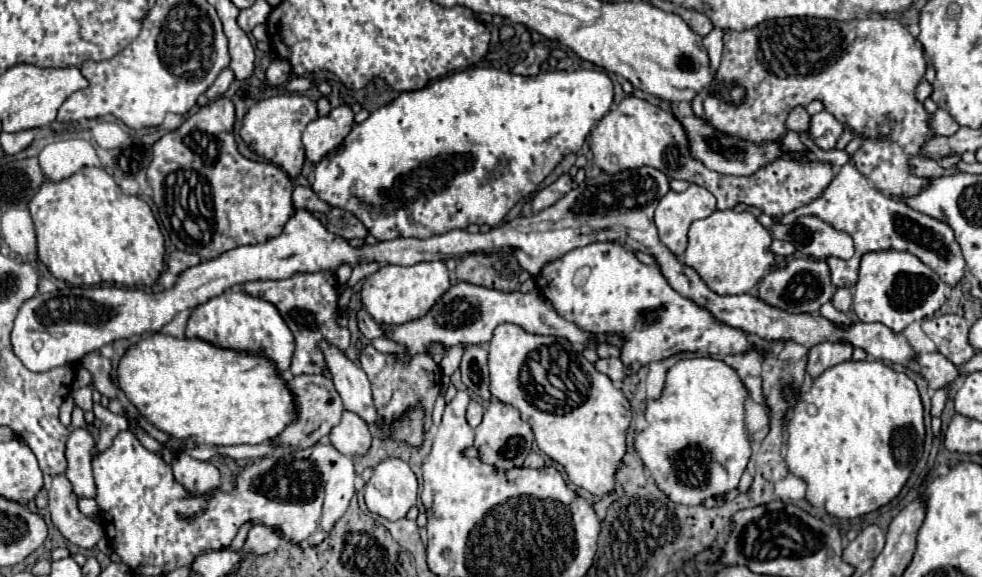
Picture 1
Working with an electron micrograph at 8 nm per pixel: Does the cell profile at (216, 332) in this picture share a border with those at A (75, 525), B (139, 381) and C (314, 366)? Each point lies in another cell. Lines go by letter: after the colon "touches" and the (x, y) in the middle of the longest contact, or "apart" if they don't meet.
A: apart
B: touches (239, 351)
C: touches (282, 318)

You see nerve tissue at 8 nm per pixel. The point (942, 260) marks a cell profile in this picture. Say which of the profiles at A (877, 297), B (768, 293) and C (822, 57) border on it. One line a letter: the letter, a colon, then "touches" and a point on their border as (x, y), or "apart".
A: touches (906, 252)
B: touches (829, 273)
C: touches (871, 182)

